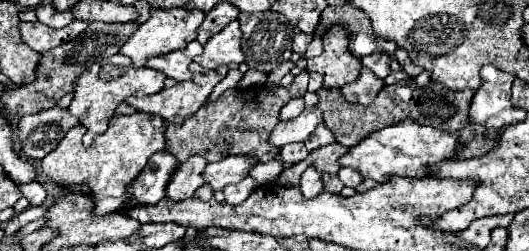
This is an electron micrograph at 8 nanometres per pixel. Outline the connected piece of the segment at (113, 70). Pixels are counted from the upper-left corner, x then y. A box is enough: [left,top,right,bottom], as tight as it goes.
[68,55,166,145]

